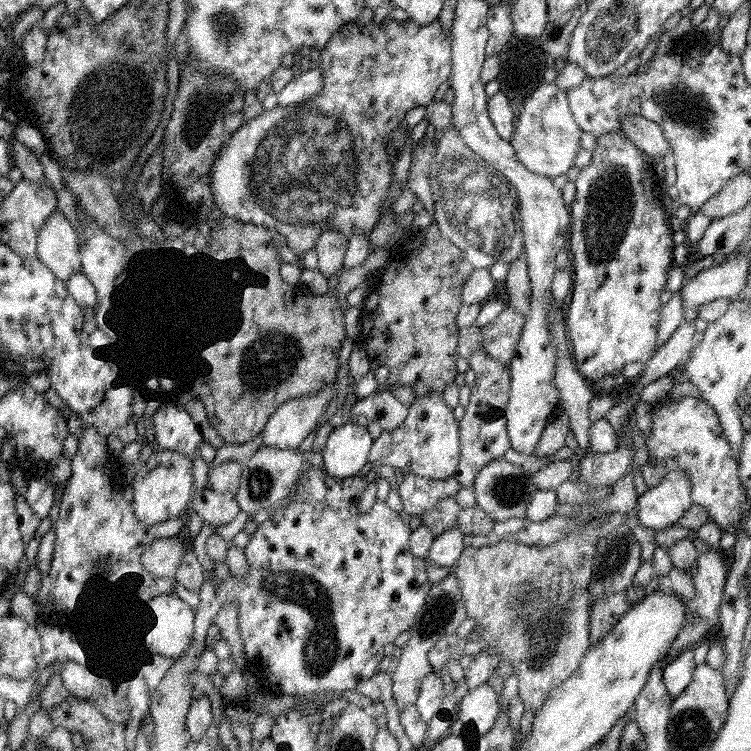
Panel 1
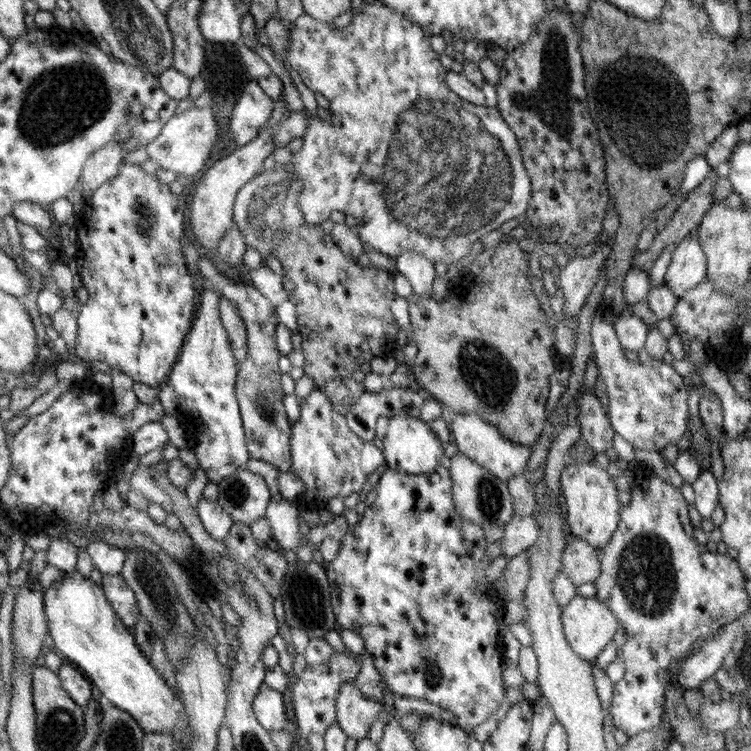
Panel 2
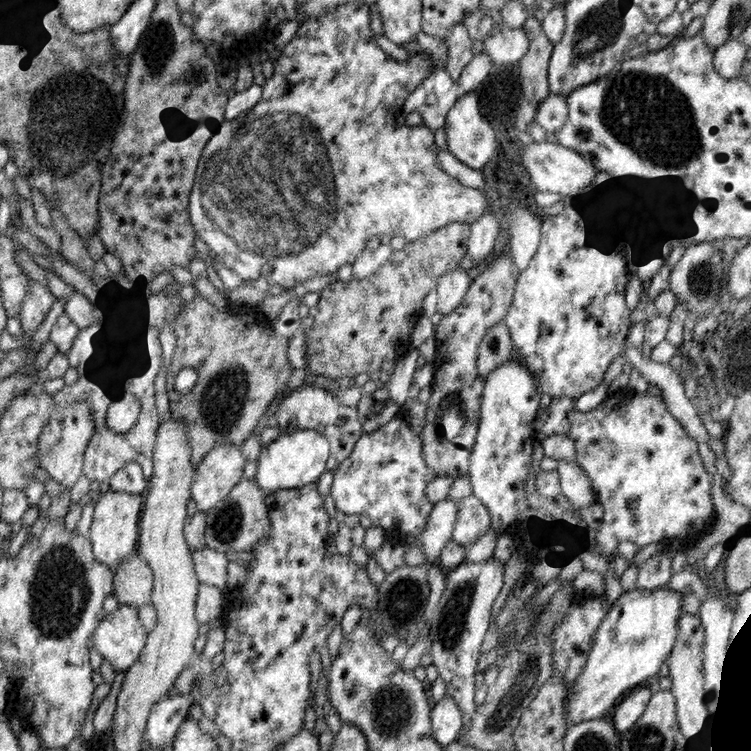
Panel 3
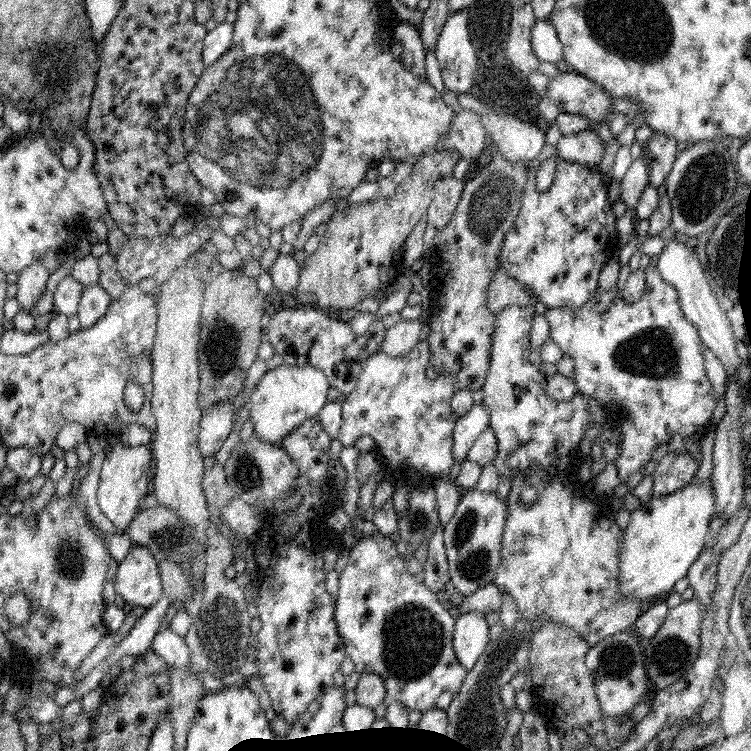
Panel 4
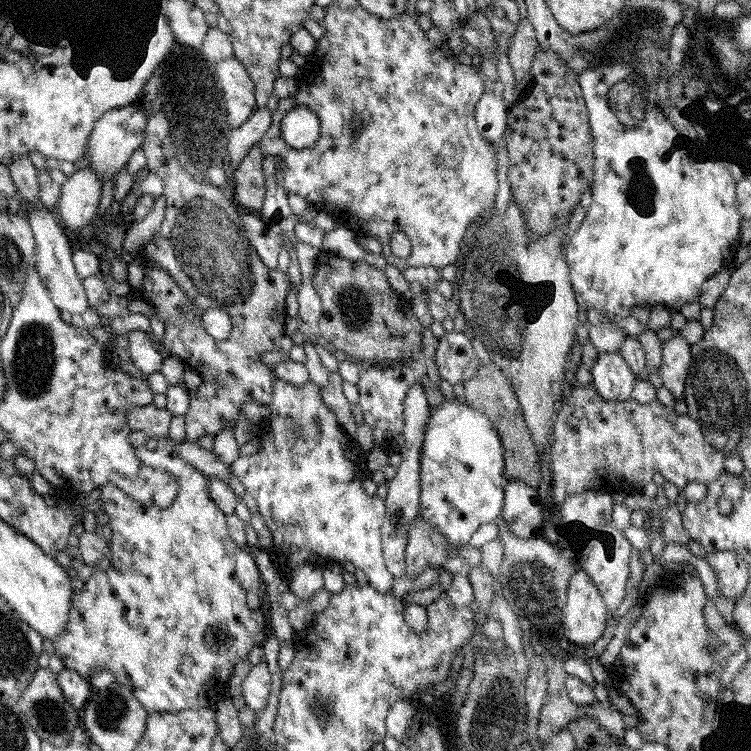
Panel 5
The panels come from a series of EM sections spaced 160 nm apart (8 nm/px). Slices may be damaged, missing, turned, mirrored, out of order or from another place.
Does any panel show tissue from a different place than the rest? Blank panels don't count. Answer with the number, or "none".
none

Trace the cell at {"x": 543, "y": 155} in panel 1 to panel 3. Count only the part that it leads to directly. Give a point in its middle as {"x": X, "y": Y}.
{"x": 553, "y": 169}

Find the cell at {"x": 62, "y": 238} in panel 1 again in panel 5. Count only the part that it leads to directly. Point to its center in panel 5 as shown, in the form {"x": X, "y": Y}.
{"x": 676, "y": 358}

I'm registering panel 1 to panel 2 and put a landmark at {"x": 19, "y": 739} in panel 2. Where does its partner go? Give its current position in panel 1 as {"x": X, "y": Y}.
{"x": 731, "y": 739}

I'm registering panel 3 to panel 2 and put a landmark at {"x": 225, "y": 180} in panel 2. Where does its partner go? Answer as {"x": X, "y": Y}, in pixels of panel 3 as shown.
{"x": 490, "y": 198}

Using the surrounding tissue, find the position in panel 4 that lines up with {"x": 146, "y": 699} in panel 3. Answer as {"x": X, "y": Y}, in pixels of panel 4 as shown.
{"x": 166, "y": 642}

